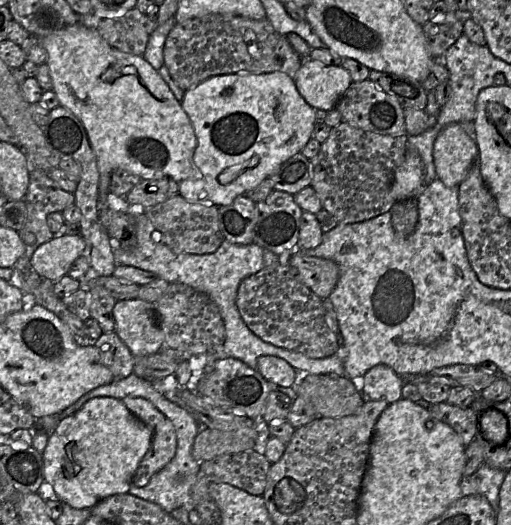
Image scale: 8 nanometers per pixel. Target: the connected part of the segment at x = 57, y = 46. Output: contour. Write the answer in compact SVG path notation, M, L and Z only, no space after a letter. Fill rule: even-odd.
M79 23L42 37L40 38L40 42L46 51L45 64L49 68L49 74L52 81L52 91L56 94L60 105L70 110L82 122L87 132L92 151L96 157L99 171L99 214L101 208L104 208L104 202L110 192L111 176L116 169L127 170L143 180L170 178L176 182L181 182L182 180L193 177L192 158L197 145L194 128L187 114L183 110L181 103L174 97L158 71L156 71L142 56L126 54L111 47L98 33Z

